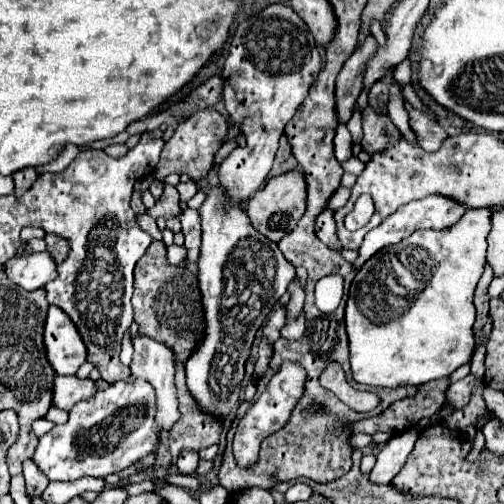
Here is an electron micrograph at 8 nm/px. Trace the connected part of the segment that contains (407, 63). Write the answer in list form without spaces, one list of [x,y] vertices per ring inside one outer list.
[[[406,57],[396,69],[394,69],[394,79],[398,85],[406,85],[412,81],[412,61],[410,57]]]

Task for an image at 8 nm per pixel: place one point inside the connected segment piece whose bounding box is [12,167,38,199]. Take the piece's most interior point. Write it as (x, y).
(24, 178)

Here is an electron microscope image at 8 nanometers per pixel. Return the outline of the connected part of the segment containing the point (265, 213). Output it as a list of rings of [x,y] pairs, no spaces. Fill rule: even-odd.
[[[286,171],[278,177],[272,177],[256,195],[246,203],[246,213],[250,215],[252,225],[272,241],[280,241],[290,229],[296,227],[300,217],[306,213],[306,177],[302,171]]]

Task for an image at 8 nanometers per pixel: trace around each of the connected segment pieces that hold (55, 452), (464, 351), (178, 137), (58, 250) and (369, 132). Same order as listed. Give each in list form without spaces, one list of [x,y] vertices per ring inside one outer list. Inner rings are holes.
[[[128,377],[76,403],[64,425],[54,425],[54,429],[42,435],[32,459],[50,481],[76,481],[84,475],[106,477],[118,473],[142,459],[142,455],[156,451],[160,443],[162,435],[154,427],[154,387],[144,379]]]
[[[492,207],[470,209],[454,227],[442,231],[414,231],[402,243],[390,247],[388,251],[394,253],[404,267],[410,267],[410,273],[416,281],[422,283],[420,291],[408,291],[398,281],[384,281],[382,293],[374,291],[372,273],[378,279],[388,275],[390,255],[382,249],[378,255],[372,255],[362,269],[358,269],[348,303],[346,303],[346,333],[350,341],[350,365],[356,383],[366,383],[374,387],[398,387],[398,385],[422,385],[434,379],[448,377],[460,365],[470,363],[474,353],[474,321],[476,321],[476,307],[474,307],[474,289],[486,265],[486,235],[490,231],[490,211]]]
[[[204,109],[204,111],[190,115],[186,121],[182,121],[174,129],[174,135],[166,141],[162,155],[160,155],[160,163],[154,171],[154,177],[158,181],[164,181],[164,177],[170,173],[178,173],[178,175],[186,173],[194,183],[204,181],[208,177],[208,173],[214,169],[216,153],[226,143],[228,129],[230,127],[226,123],[226,117],[222,113],[218,113],[216,109]]]
[[[46,235],[44,239],[46,239],[46,245],[48,245],[50,255],[52,255],[54,261],[60,265],[60,263],[66,259],[66,255],[70,253],[70,241],[68,241],[68,239],[62,239],[62,237],[58,237],[58,235]]]
[[[366,105],[366,109],[362,111],[362,129],[364,129],[362,147],[368,155],[374,155],[374,151],[382,151],[390,143],[402,139],[402,133],[392,123],[392,119],[388,115],[374,111],[370,105]]]

